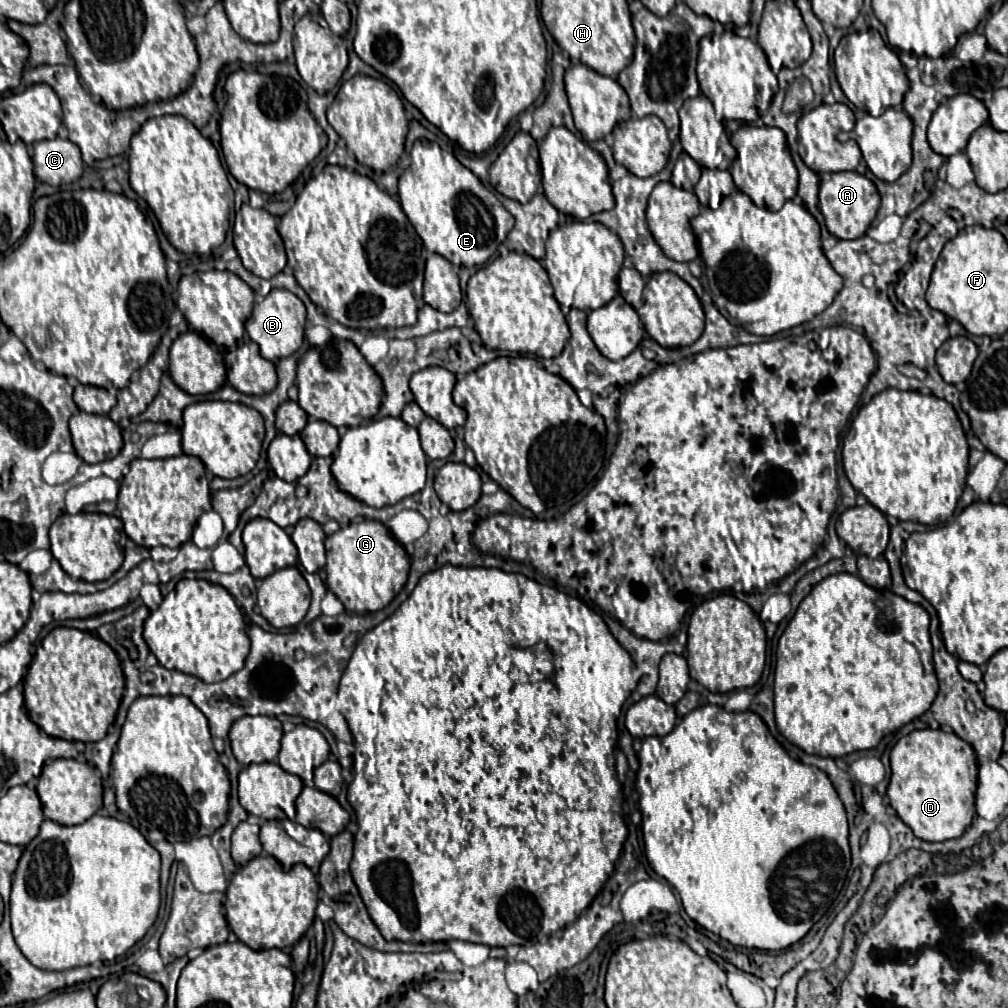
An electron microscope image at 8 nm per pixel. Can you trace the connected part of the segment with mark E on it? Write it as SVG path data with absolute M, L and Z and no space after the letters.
M429 140L413 144L411 164L399 178L399 202L425 248L441 254L453 266L473 268L485 264L515 226L515 218L475 174Z

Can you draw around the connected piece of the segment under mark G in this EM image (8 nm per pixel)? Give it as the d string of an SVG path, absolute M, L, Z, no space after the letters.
M363 520L337 530L327 536L325 550L327 586L349 612L377 612L385 608L407 582L409 554L387 526L377 520Z

